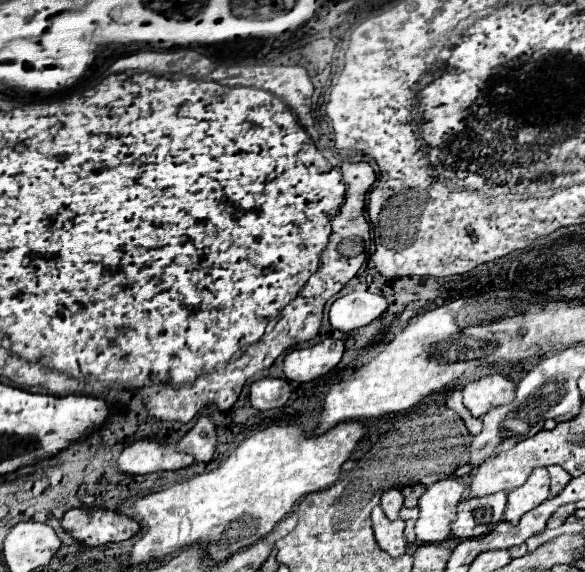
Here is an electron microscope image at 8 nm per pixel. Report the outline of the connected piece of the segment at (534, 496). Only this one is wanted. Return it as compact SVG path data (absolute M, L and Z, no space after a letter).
M537 468L531 472L531 476L523 486L509 492L505 520L511 524L517 524L525 512L537 508L543 500L549 500L549 498L551 498L549 472L547 468Z

